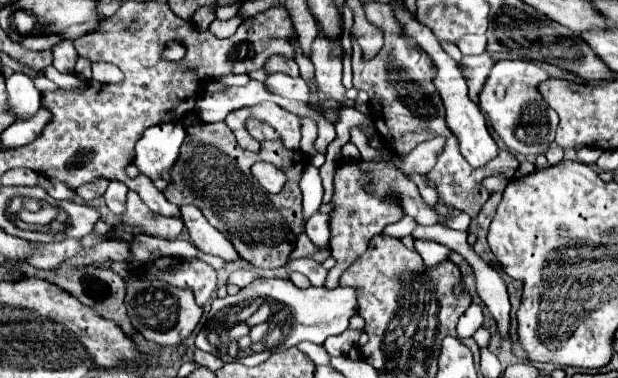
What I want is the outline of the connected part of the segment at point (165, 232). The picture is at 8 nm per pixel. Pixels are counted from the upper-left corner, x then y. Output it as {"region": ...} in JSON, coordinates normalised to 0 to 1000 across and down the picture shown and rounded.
{"region":[[[206,508],[206,534],[202,534],[202,561],[189,571],[193,593],[199,598],[215,598],[225,603],[238,624],[264,630],[264,635],[283,635],[293,608],[296,608],[296,582],[293,577],[270,577],[261,566],[251,566],[241,556],[231,529],[218,508]]]}

